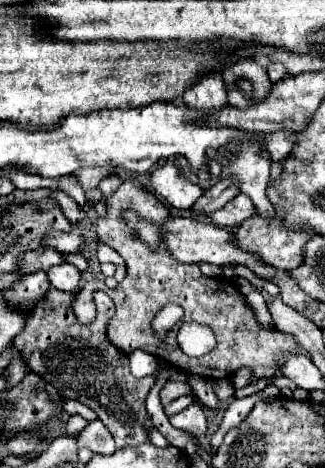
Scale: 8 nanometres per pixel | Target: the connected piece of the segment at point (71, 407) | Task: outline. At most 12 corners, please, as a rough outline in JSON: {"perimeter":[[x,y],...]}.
{"perimeter":[[64,400],[68,414],[80,414],[88,422],[98,418],[90,408]]}

